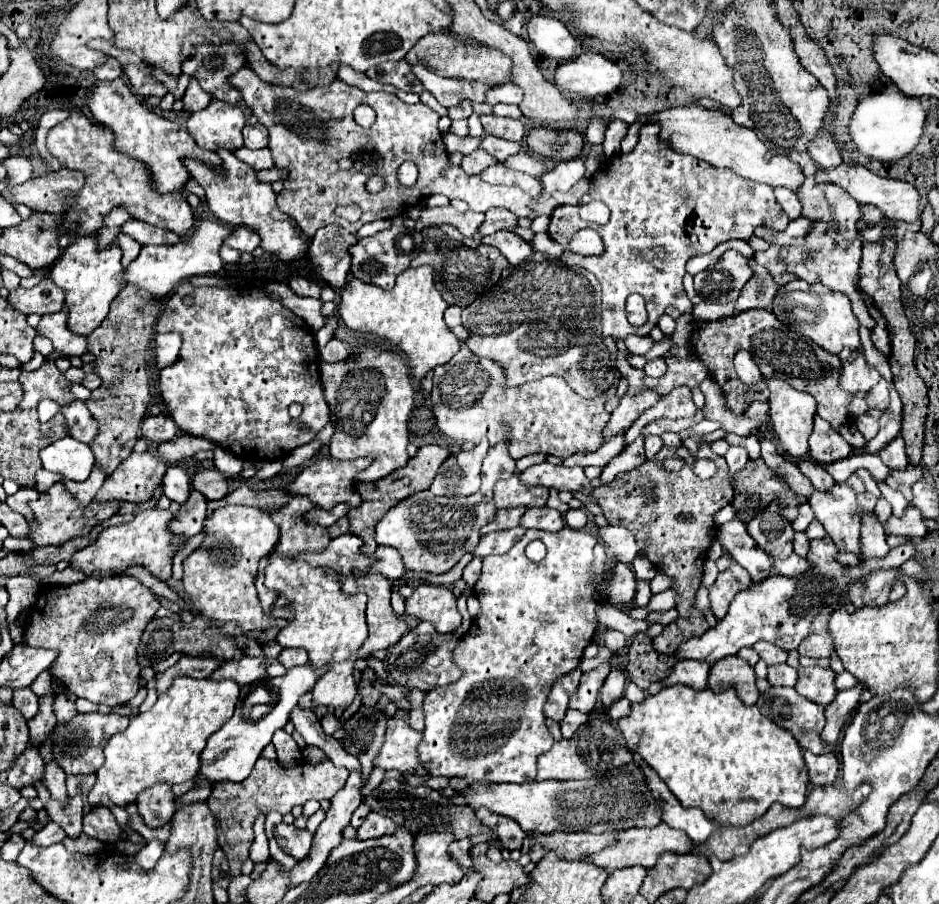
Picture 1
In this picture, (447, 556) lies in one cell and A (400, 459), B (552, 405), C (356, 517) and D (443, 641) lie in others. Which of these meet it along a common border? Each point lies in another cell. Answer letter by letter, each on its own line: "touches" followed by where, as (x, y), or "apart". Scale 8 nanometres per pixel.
A: apart
B: touches (505, 448)
C: touches (389, 509)
D: apart

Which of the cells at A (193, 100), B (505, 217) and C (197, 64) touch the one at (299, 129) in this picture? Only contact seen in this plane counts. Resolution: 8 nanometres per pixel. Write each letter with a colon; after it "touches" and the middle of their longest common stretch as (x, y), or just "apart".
A: apart
B: touches (502, 207)
C: touches (234, 85)

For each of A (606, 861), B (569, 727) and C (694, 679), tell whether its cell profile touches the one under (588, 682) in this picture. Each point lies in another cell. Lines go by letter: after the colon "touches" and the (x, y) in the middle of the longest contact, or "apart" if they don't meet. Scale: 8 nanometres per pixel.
A: apart
B: touches (580, 711)
C: apart

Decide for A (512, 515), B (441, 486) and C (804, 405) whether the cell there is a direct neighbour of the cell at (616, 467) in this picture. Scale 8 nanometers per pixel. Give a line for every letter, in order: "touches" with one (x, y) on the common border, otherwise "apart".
A: apart
B: apart
C: apart

